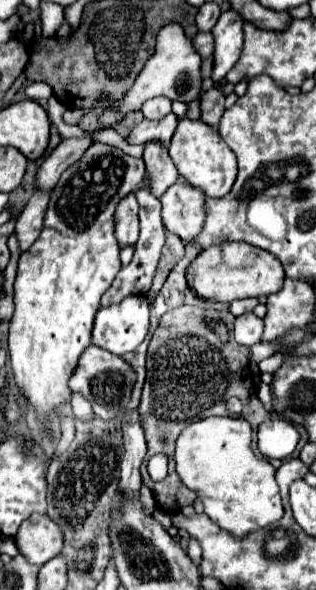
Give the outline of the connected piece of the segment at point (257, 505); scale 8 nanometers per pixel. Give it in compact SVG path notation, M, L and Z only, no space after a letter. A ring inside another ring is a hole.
M206 417L188 425L176 441L176 471L182 483L196 493L204 503L204 513L220 527L230 531L234 537L244 537L250 531L266 527L284 515L280 493L276 485L276 469L266 459L258 459L252 451L252 429L246 419L240 417Z

